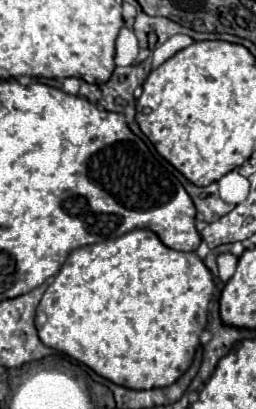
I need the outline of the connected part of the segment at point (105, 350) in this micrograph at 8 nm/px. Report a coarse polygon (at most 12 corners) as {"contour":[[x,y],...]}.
{"contour":[[138,228],[74,250],[46,346],[132,390],[190,368],[212,274]]}

